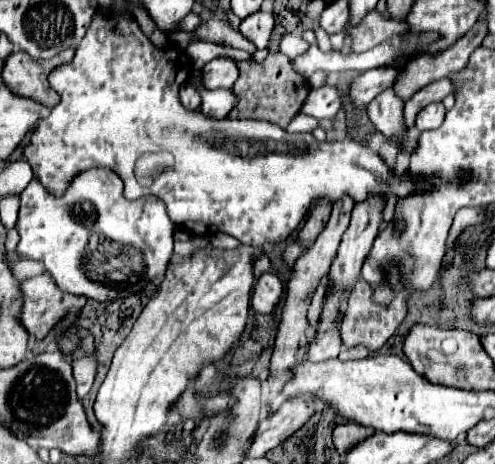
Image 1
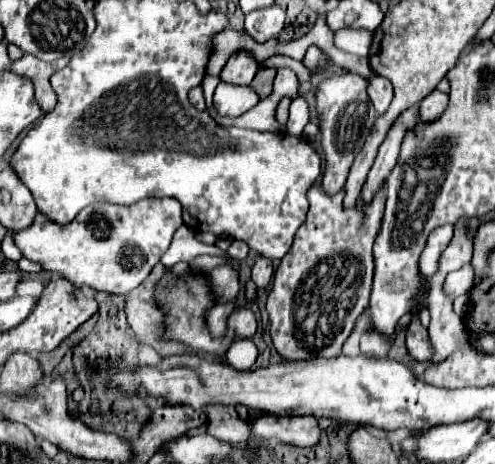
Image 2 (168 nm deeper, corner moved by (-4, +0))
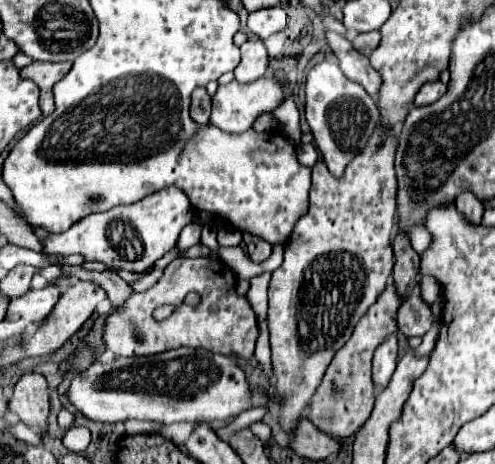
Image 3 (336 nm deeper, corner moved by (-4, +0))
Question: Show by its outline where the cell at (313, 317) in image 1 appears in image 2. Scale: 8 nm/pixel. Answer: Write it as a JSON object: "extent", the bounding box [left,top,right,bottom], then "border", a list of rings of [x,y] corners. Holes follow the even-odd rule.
{"extent":[266,185,386,359],"border":[[[314,185],[308,191],[308,217],[298,227],[294,235],[294,243],[290,251],[282,257],[278,271],[274,275],[272,291],[268,295],[266,309],[270,313],[270,335],[274,341],[276,351],[284,359],[310,359],[310,357],[334,357],[340,355],[342,343],[352,333],[356,317],[368,307],[372,275],[374,275],[374,259],[372,259],[372,245],[376,233],[380,229],[384,201],[386,195],[378,193],[368,209],[358,199],[354,209],[342,207],[342,191],[334,197],[328,197],[320,185]]]}

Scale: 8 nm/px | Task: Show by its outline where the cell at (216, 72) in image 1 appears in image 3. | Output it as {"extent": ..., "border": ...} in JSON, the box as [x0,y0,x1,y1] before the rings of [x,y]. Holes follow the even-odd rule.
{"extent":[234,39,268,83],"border":[[[250,39],[240,49],[242,49],[242,61],[234,69],[236,81],[250,83],[250,81],[264,77],[264,73],[268,69],[268,53],[266,53],[264,43],[260,39],[256,39],[256,41]]]}

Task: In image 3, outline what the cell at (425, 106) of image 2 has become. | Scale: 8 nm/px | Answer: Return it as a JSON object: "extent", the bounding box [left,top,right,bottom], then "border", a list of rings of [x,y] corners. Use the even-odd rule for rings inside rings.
{"extent":[414,79,446,107],"border":[[[438,79],[438,81],[428,81],[420,87],[416,99],[414,99],[414,105],[416,107],[422,107],[422,105],[430,105],[434,101],[438,101],[442,95],[446,93],[446,85]]]}

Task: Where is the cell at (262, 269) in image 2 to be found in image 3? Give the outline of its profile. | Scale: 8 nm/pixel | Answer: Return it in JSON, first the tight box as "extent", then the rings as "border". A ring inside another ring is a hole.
{"extent":[242,231,272,263],"border":[[[242,231],[242,237],[244,237],[244,243],[246,243],[246,249],[248,249],[248,255],[254,263],[260,263],[264,259],[270,257],[272,253],[272,245],[266,243],[262,237],[258,235],[252,235],[248,231]]]}

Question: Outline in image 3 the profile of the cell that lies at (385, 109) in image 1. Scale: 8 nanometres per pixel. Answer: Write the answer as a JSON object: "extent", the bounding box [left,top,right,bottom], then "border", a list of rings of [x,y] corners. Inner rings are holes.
{"extent":[326,31,382,95],"border":[[[326,31],[326,43],[338,57],[340,69],[348,79],[354,79],[356,83],[360,83],[370,95],[374,95],[380,89],[380,83],[382,83],[380,75],[370,67],[368,57],[360,55],[346,37],[334,31]]]}

